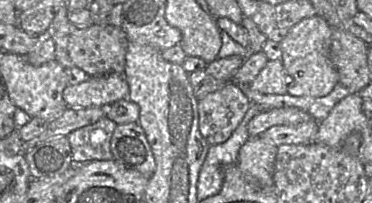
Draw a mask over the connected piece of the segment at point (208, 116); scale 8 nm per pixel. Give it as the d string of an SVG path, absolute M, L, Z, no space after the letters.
M229 82L198 101L198 125L210 145L229 139L251 105L245 88Z

